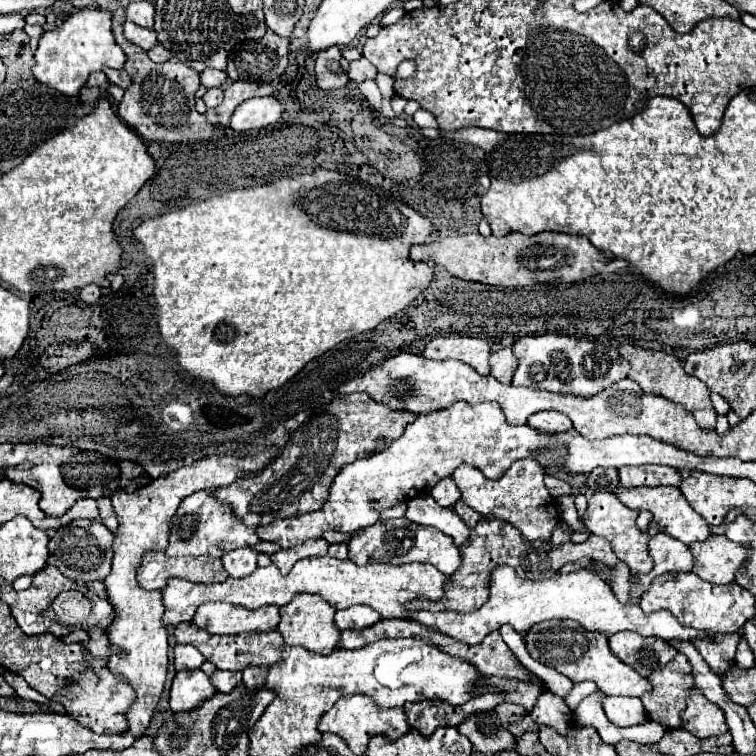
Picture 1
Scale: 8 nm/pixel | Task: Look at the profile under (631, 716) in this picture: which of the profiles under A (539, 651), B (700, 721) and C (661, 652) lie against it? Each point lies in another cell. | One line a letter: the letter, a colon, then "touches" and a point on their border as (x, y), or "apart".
A: touches (624, 695)
B: apart
C: apart

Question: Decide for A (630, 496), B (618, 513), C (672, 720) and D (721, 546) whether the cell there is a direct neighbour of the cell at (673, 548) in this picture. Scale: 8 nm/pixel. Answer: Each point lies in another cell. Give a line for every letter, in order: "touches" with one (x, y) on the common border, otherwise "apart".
A: touches (674, 538)
B: touches (651, 556)
C: apart
D: touches (692, 557)

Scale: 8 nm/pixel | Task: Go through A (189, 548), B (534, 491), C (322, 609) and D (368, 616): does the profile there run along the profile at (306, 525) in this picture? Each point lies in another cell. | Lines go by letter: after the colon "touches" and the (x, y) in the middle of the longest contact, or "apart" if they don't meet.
A: touches (257, 535)
B: touches (484, 474)
C: apart
D: apart

